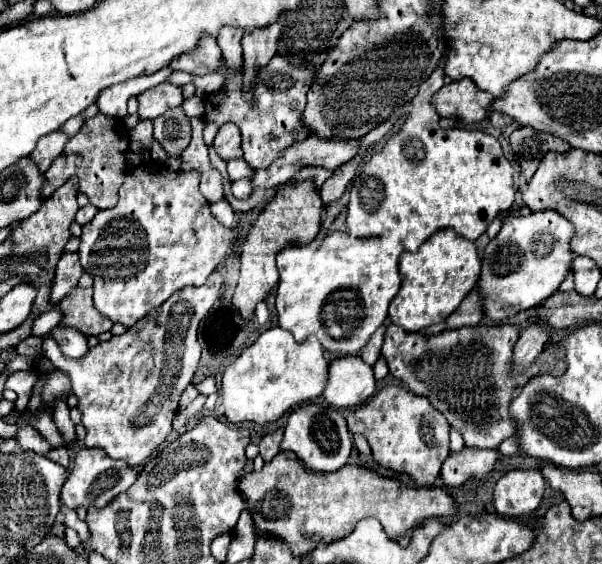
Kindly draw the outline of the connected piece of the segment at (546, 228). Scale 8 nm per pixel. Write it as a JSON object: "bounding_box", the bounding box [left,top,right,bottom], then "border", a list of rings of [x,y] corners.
{"bounding_box":[478,210,576,322],"border":[[[554,210],[532,212],[528,216],[522,216],[522,214],[508,216],[502,224],[502,230],[494,240],[490,240],[482,256],[482,274],[478,280],[478,288],[482,298],[486,300],[484,304],[486,318],[500,322],[522,310],[540,306],[550,294],[554,294],[558,286],[564,282],[564,278],[572,272],[572,262],[576,258],[576,254],[570,248],[572,234],[574,234],[574,226]]]}

